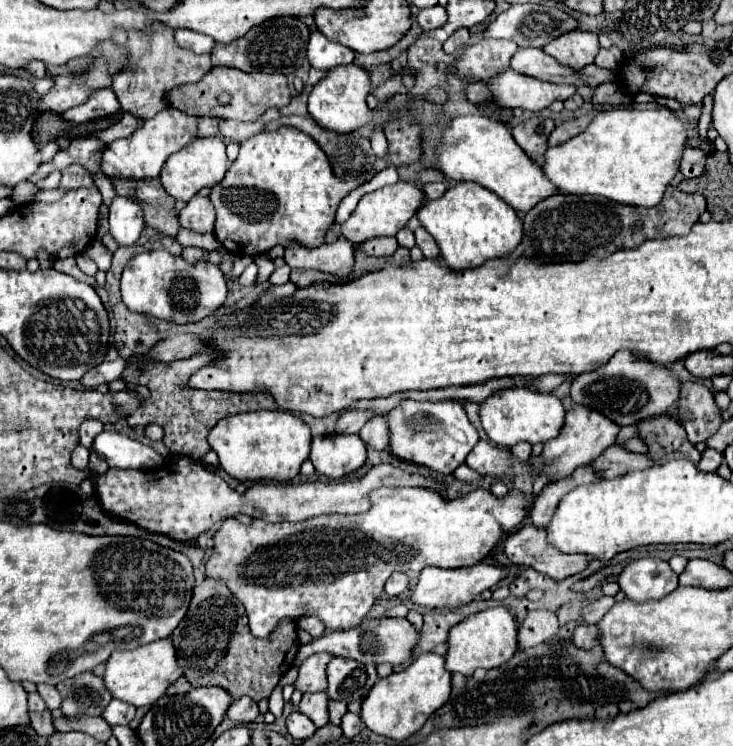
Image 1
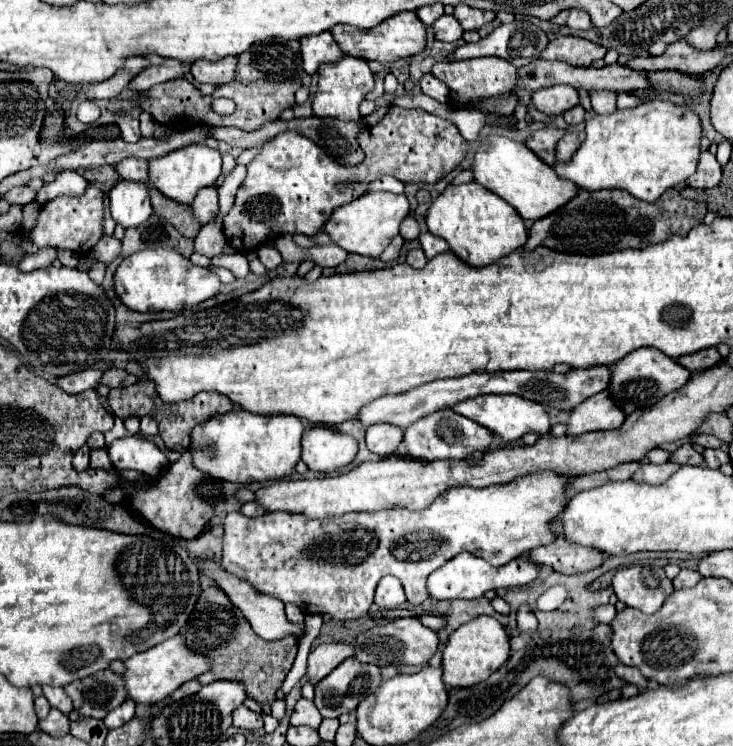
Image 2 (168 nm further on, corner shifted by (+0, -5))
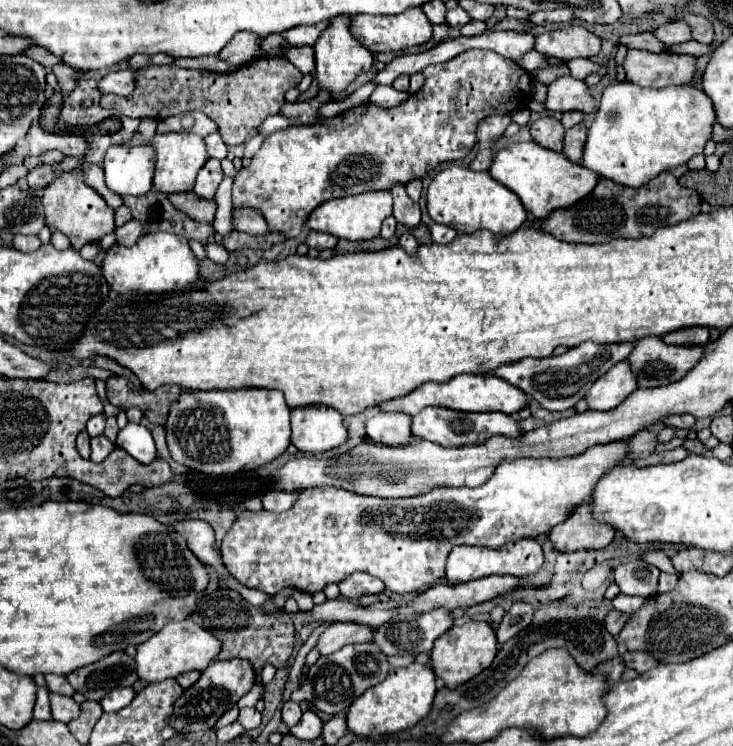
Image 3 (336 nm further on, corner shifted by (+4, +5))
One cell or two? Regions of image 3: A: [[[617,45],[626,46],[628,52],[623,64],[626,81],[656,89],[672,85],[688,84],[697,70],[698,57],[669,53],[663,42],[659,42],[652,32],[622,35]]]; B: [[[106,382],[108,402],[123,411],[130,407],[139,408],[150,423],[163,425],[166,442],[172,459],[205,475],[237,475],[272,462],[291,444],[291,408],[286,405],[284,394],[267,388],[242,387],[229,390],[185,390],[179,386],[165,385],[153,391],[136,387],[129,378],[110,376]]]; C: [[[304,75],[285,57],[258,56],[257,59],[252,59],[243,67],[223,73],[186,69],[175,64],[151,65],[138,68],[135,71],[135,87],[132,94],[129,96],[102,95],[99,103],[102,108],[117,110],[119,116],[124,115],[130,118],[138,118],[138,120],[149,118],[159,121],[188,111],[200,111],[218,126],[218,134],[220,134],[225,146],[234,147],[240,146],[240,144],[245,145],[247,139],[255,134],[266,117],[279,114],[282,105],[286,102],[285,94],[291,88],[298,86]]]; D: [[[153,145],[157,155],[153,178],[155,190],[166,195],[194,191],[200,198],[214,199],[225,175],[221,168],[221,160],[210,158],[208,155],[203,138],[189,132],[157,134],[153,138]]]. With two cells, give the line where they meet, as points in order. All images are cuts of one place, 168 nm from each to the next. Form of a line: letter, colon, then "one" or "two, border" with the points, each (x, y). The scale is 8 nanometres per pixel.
A: two, border (628, 50), (644, 49), (654, 52), (665, 50)
B: two, border (183, 389), (169, 406), (163, 425)
C: one
D: two, border (210, 158), (195, 175), (193, 190)

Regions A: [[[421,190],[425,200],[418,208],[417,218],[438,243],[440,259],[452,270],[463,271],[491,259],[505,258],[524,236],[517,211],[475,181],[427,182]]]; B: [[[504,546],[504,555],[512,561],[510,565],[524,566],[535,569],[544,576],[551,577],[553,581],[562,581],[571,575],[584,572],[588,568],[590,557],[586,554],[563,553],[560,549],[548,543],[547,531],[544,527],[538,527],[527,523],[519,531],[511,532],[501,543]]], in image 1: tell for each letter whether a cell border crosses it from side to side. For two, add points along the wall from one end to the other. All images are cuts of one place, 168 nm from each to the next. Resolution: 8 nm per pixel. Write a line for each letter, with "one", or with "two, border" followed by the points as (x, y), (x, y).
A: two, border (448, 183), (441, 195), (425, 200)
B: one

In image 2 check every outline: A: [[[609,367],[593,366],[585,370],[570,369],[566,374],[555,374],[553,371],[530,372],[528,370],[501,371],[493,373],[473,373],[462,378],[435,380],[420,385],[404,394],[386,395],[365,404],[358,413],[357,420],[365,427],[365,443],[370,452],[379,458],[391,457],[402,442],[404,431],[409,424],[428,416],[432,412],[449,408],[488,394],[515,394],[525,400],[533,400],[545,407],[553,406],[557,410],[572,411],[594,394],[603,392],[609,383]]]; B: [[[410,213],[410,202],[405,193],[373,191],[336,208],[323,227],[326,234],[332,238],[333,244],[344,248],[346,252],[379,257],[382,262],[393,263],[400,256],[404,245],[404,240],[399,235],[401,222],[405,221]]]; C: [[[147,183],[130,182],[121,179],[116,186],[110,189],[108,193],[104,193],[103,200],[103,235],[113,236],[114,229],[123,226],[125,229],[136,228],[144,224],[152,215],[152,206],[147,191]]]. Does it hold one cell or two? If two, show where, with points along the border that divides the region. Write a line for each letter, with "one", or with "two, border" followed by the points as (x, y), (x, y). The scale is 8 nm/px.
A: two, border (365, 427), (373, 423), (386, 422), (397, 425), (402, 429)
B: two, border (398, 235), (387, 244), (379, 257)
C: two, border (108, 193), (109, 211), (116, 225)

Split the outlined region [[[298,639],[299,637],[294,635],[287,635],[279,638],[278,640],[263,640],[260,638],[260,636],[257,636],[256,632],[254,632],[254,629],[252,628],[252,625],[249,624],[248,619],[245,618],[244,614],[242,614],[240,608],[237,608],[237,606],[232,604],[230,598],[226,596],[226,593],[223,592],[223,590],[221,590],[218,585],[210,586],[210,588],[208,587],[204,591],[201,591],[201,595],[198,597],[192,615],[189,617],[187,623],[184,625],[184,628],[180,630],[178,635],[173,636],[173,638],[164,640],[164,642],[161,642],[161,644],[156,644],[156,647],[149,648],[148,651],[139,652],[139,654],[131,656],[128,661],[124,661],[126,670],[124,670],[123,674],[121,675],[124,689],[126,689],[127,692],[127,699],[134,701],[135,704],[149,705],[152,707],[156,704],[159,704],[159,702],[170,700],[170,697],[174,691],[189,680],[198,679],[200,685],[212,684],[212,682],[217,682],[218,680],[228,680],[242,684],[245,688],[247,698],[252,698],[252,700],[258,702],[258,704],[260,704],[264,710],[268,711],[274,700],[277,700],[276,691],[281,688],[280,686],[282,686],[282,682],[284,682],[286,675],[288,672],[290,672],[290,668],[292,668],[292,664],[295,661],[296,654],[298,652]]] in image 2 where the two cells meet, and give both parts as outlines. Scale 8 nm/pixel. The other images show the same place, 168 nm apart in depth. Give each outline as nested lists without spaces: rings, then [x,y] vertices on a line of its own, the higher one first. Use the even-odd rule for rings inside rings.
[[[218,585],[201,591],[192,615],[179,634],[185,638],[187,648],[211,661],[211,668],[197,676],[200,685],[218,680],[238,682],[244,686],[247,698],[258,702],[266,711],[277,700],[276,691],[281,688],[298,652],[299,637],[294,635],[272,641],[257,636],[240,608],[232,604]]]
[[[178,634],[161,644],[156,644],[156,647],[149,648],[148,651],[131,656],[128,661],[124,661],[124,666],[126,670],[121,675],[127,699],[134,701],[135,704],[152,707],[159,702],[170,700],[178,687],[208,671],[211,668],[211,661],[187,648],[185,638]]]

